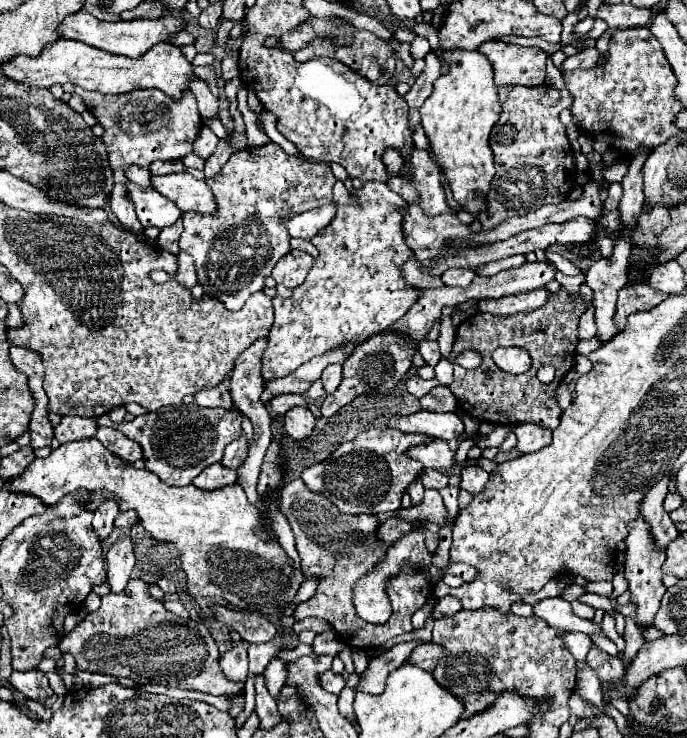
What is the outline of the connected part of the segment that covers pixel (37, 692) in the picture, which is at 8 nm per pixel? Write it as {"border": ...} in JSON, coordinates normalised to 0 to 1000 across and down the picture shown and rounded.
{"border":[[[48,907],[48,909],[19,909],[16,917],[13,917],[16,928],[22,934],[28,934],[33,942],[39,942],[42,947],[48,950],[57,950],[57,953],[66,953],[74,942],[77,942],[77,934],[71,928],[71,920],[66,912],[60,912],[57,907]]]}

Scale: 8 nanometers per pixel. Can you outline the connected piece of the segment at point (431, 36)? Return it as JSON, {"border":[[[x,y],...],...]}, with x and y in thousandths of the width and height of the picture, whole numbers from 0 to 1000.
{"border":[[[617,30],[604,33],[601,41],[607,47],[619,50],[624,56],[627,65],[633,65],[639,60],[638,41],[629,33],[620,33]]]}

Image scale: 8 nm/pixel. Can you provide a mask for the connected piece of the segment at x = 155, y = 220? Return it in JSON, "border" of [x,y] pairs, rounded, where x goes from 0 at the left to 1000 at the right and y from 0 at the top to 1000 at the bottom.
{"border":[[[185,248],[185,264],[197,278],[197,289],[208,308],[249,308],[263,286],[243,267],[231,264],[220,253],[202,253],[197,248]]]}

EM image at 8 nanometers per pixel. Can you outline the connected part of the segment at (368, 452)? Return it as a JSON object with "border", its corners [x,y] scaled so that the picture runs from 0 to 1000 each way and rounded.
{"border":[[[534,581],[520,589],[520,595],[493,603],[473,625],[447,633],[438,641],[444,657],[476,673],[493,687],[493,692],[508,698],[525,695],[566,695],[584,687],[584,673],[592,665],[595,654],[607,649],[616,638],[610,625],[592,619],[592,608],[630,598],[630,592],[613,587],[587,587],[581,581]]]}

